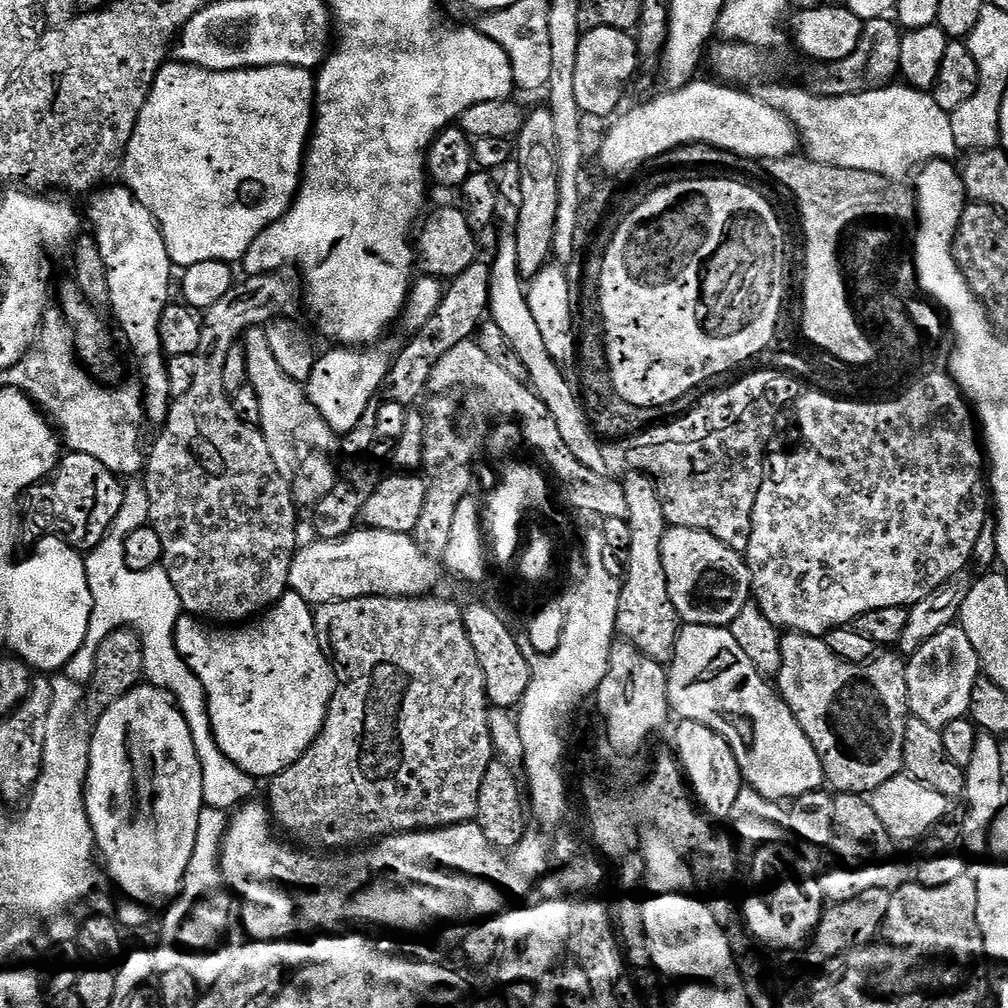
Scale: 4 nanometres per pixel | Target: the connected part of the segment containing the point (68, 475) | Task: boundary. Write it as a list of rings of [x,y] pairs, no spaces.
[[[68,452],[61,455],[55,472],[27,493],[26,511],[30,518],[34,518],[34,526],[38,526],[38,530],[52,532],[77,552],[88,554],[100,546],[102,538],[106,538],[112,529],[118,510],[122,510],[124,490],[121,477],[106,470],[98,458],[90,458],[90,454],[81,452]]]

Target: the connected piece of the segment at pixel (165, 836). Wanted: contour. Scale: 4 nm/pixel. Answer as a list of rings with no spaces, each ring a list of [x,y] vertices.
[[[141,682],[131,688],[122,698],[115,700],[105,712],[99,713],[96,729],[91,729],[88,742],[88,777],[84,783],[84,805],[90,818],[90,826],[94,830],[96,851],[102,861],[103,871],[116,883],[116,888],[128,900],[137,900],[140,904],[148,904],[151,900],[174,898],[180,892],[180,887],[186,874],[186,866],[190,862],[190,854],[194,854],[194,838],[198,838],[198,814],[206,807],[203,798],[202,766],[194,748],[190,727],[186,718],[176,707],[175,700],[161,688],[153,688],[147,682]]]

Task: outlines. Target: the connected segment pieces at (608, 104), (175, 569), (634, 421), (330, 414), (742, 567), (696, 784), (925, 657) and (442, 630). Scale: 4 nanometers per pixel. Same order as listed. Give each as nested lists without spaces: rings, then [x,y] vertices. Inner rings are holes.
[[[589,28],[581,35],[578,70],[574,70],[574,95],[578,97],[578,106],[585,117],[611,117],[617,111],[615,108],[624,100],[624,84],[630,83],[636,72],[636,60],[638,44],[627,32],[613,28]]]
[[[284,270],[274,272],[266,272],[263,276],[248,276],[244,281],[237,283],[226,294],[226,298],[218,298],[218,302],[214,302],[214,306],[210,306],[203,313],[202,338],[200,339],[198,350],[194,356],[194,378],[190,385],[190,390],[181,397],[173,399],[169,410],[168,418],[164,421],[159,429],[160,437],[156,441],[151,441],[150,451],[146,456],[146,467],[142,472],[142,483],[146,494],[150,498],[150,514],[148,515],[148,524],[158,534],[158,539],[162,542],[162,561],[163,568],[170,576],[170,580],[174,584],[174,588],[178,590],[178,597],[181,598],[181,606],[183,611],[189,616],[197,617],[205,622],[248,622],[253,618],[259,617],[261,613],[272,607],[273,604],[279,602],[284,597],[284,593],[289,591],[290,585],[288,575],[290,574],[290,566],[292,565],[292,557],[298,551],[298,541],[296,538],[296,526],[298,517],[298,505],[292,496],[290,486],[282,474],[278,474],[278,466],[274,466],[274,458],[270,454],[270,446],[266,446],[266,438],[259,427],[242,422],[242,418],[238,418],[234,407],[233,397],[222,386],[222,373],[224,363],[226,363],[226,354],[230,354],[230,350],[237,347],[238,341],[243,337],[245,331],[257,326],[263,326],[272,319],[273,316],[281,315],[285,311],[284,308],[292,299],[295,298],[296,292],[298,296],[298,280]]]
[[[596,342],[596,345],[579,345],[578,361],[580,360],[580,386],[578,384],[578,396],[582,401],[584,413],[588,419],[588,425],[601,441],[624,440],[627,441],[633,436],[639,436],[641,432],[659,426],[673,418],[682,417],[692,411],[702,399],[700,388],[686,390],[682,398],[678,398],[675,404],[664,404],[661,408],[643,408],[634,406],[634,402],[626,402],[618,390],[614,390],[614,382],[608,365],[608,354],[604,350],[603,343]]]
[[[388,344],[379,346],[336,346],[333,352],[317,355],[314,370],[306,381],[309,404],[323,418],[333,432],[345,434],[354,430],[370,400],[385,387],[394,349]]]
[[[669,527],[662,538],[662,570],[666,570],[670,602],[684,624],[731,626],[753,599],[747,559],[709,532]]]
[[[680,720],[676,728],[675,755],[684,769],[684,775],[698,801],[699,807],[713,821],[727,821],[734,810],[740,789],[745,787],[744,777],[732,753],[732,747],[717,732],[693,720]]]
[[[959,626],[943,628],[930,642],[923,644],[913,656],[907,657],[906,690],[908,707],[915,719],[942,729],[950,722],[963,720],[968,716],[970,694],[974,694],[974,684],[980,679],[982,669],[978,650],[970,643],[970,638]]]
[[[429,594],[427,596],[367,596],[366,598],[350,598],[349,600],[339,600],[338,602],[330,602],[329,604],[321,604],[315,609],[316,617],[316,637],[321,646],[330,653],[330,659],[335,667],[336,675],[343,683],[337,687],[332,701],[328,707],[328,713],[324,719],[320,733],[314,738],[312,745],[306,749],[300,758],[290,766],[286,766],[286,770],[282,770],[278,775],[271,777],[267,781],[268,797],[266,803],[269,812],[272,813],[273,821],[277,825],[280,824],[292,836],[297,836],[300,840],[305,840],[308,844],[321,844],[324,850],[348,850],[353,846],[363,845],[365,842],[375,841],[377,838],[385,836],[395,836],[397,832],[419,832],[429,828],[448,828],[452,824],[466,824],[476,819],[476,811],[478,810],[478,790],[482,790],[482,778],[486,774],[486,770],[492,765],[494,759],[494,749],[492,746],[492,735],[490,734],[490,722],[488,714],[490,705],[488,702],[488,691],[486,690],[486,674],[482,670],[482,662],[478,662],[478,654],[474,650],[474,642],[470,642],[470,634],[468,628],[464,624],[464,614],[461,605],[451,604],[448,600],[439,600],[439,595]]]

